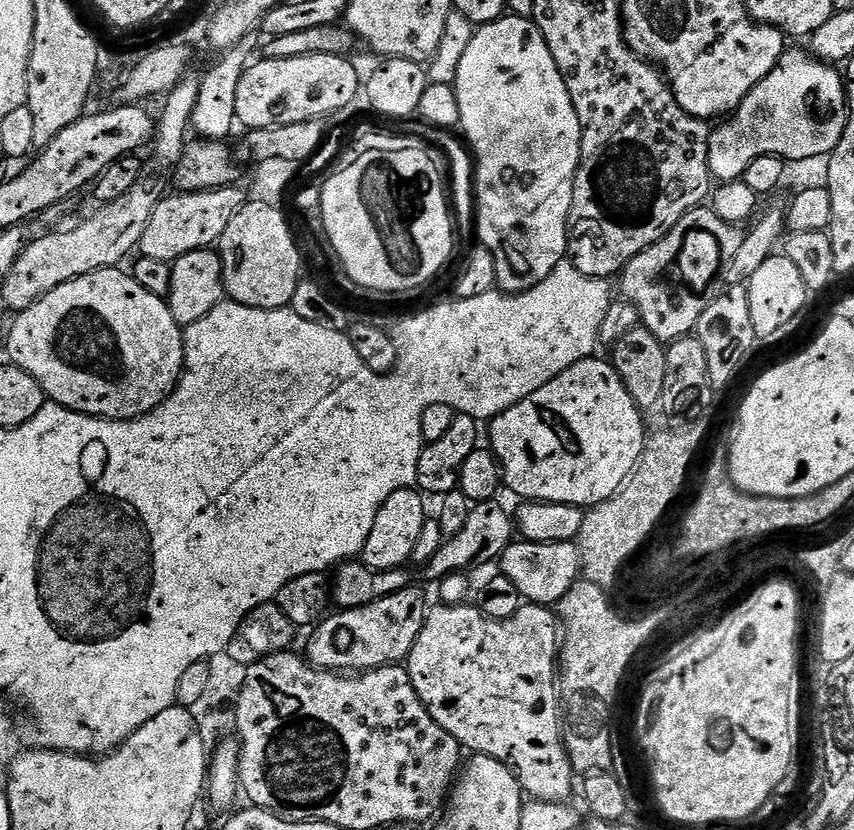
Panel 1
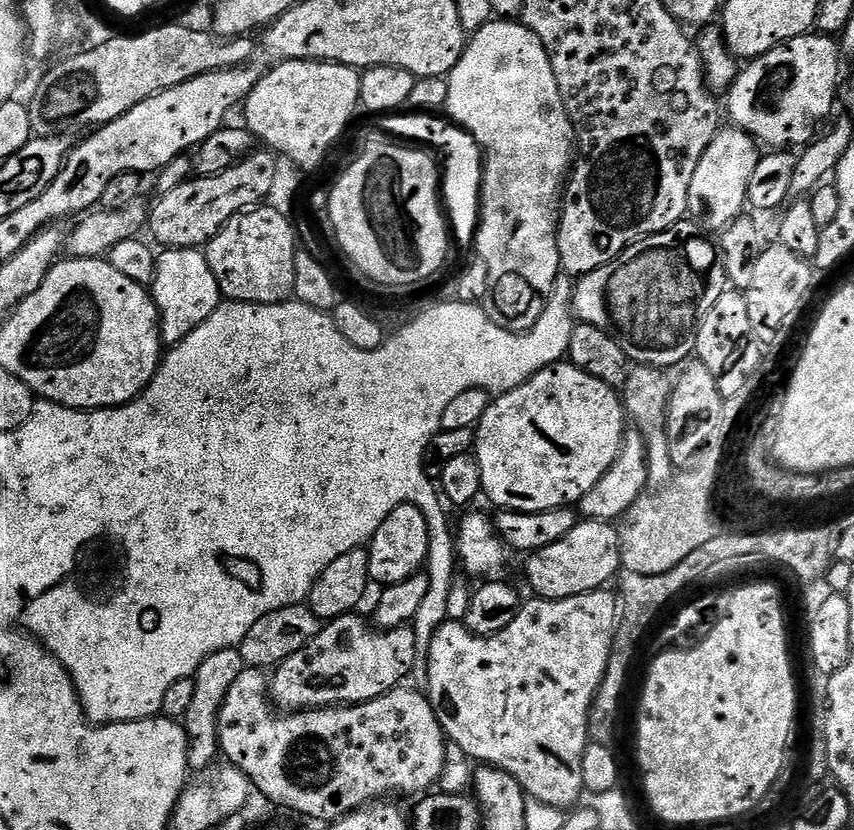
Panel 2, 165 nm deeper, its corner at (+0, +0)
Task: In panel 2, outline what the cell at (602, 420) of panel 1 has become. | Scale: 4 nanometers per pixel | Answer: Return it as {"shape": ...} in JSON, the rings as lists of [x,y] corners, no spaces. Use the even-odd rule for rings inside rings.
{"shape":[[[561,362],[534,374],[522,386],[499,393],[475,429],[474,455],[482,470],[482,492],[495,507],[510,512],[541,512],[579,505],[580,499],[610,470],[624,447],[626,413],[622,396],[606,382]]]}

